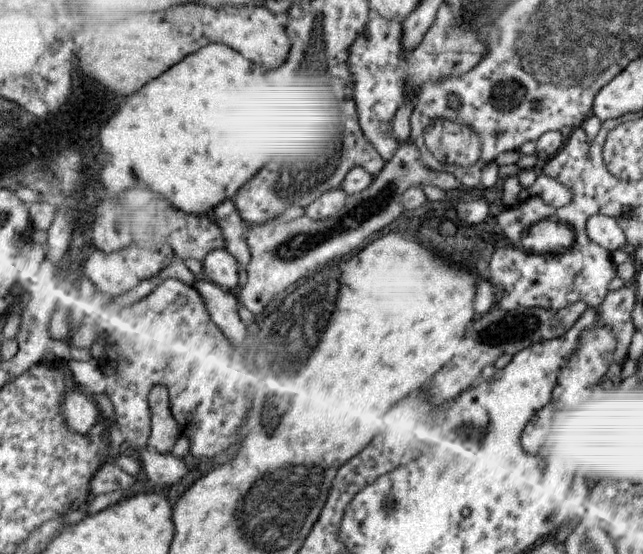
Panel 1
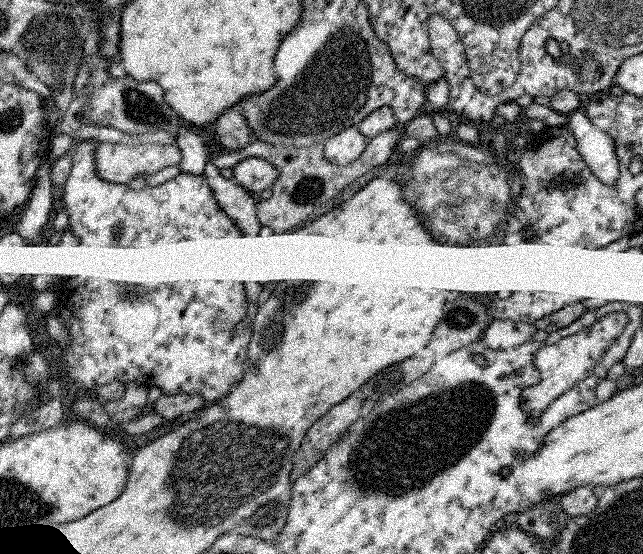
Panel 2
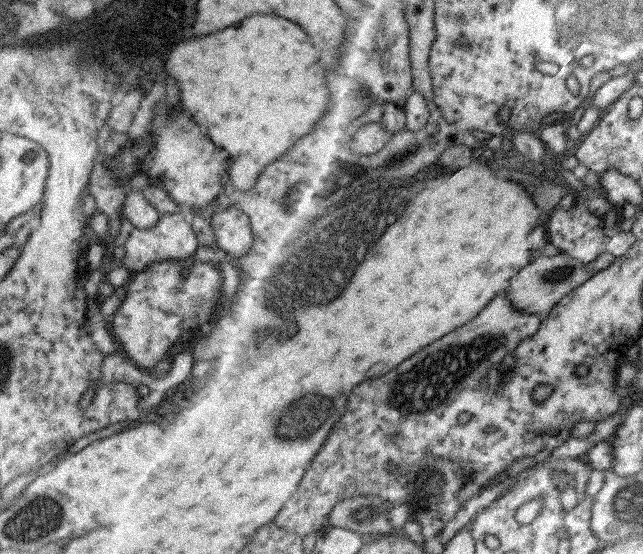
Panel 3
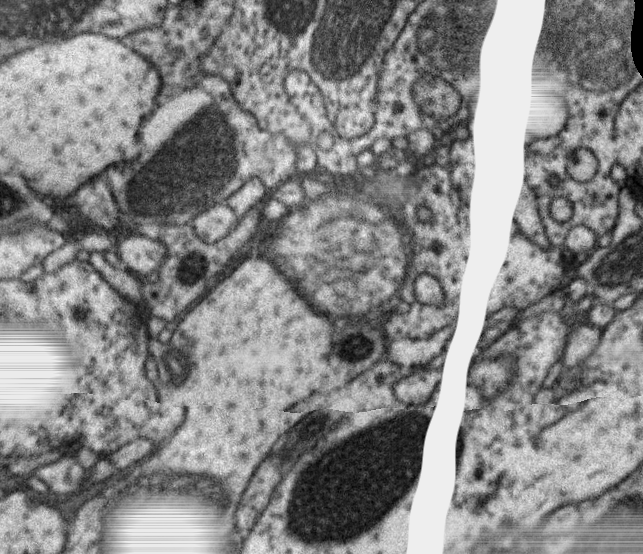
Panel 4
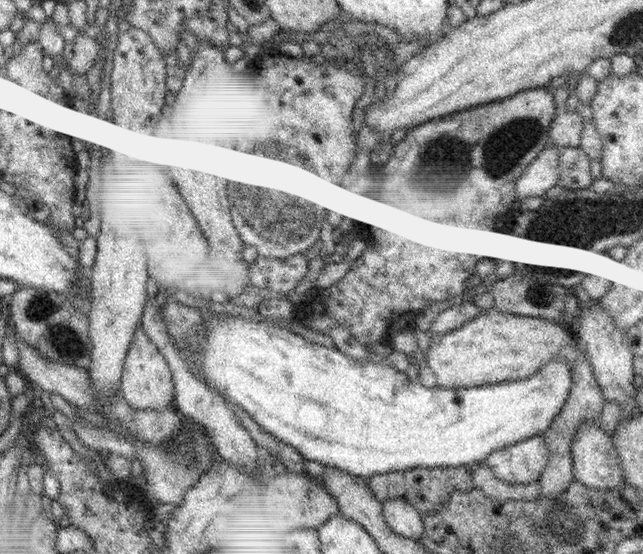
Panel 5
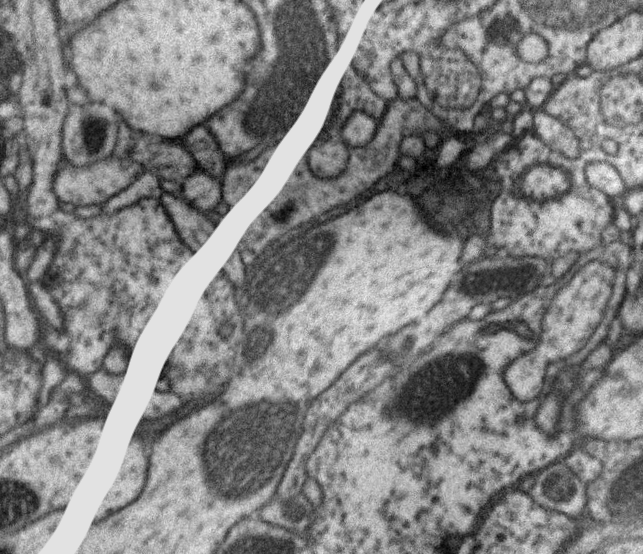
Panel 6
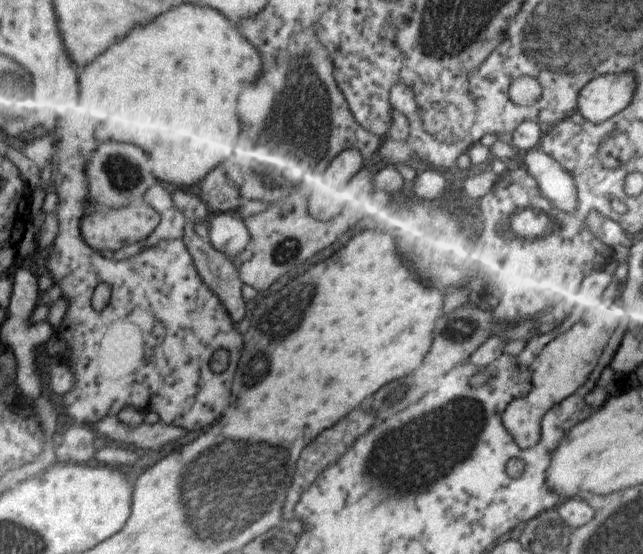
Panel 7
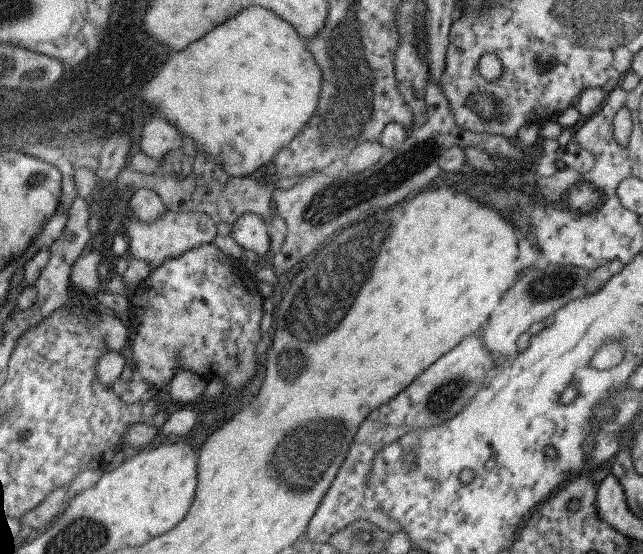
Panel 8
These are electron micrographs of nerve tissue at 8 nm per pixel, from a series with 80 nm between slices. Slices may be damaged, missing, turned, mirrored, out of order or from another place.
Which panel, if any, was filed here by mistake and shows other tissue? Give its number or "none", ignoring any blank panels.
5

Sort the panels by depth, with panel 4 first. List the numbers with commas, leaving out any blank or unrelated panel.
4, 2, 7, 6, 1, 8, 3

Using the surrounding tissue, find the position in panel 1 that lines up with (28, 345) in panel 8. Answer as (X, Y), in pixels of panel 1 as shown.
(10, 390)

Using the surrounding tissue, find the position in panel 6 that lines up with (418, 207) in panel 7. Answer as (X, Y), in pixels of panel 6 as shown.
(438, 174)

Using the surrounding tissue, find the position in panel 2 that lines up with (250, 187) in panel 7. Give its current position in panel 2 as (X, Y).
(273, 130)

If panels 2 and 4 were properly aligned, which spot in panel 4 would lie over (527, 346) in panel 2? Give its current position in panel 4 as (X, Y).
(435, 359)

